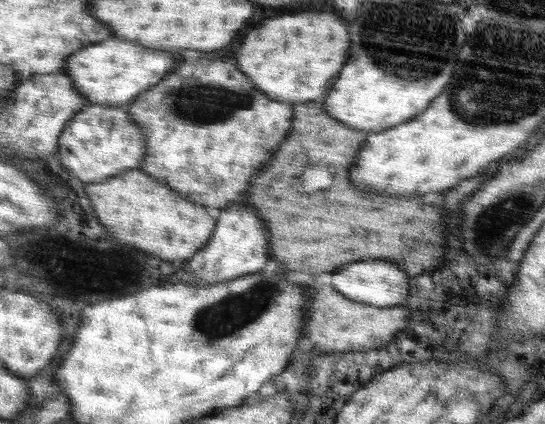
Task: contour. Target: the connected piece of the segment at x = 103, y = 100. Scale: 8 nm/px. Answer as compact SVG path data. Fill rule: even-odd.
M114 36L112 40L104 40L76 50L68 56L68 62L62 71L72 79L78 93L82 93L88 104L104 104L124 106L129 104L140 92L146 92L154 84L158 84L166 74L180 66L184 50L164 51L144 47L136 41Z

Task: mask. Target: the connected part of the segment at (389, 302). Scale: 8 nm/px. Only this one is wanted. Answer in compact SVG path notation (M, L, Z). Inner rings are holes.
M385 260L354 261L332 272L332 286L344 296L375 307L400 305L408 298L411 277L398 263Z

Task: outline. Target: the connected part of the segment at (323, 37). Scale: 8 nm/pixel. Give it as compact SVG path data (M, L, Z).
M296 12L282 14L254 28L244 38L236 65L268 98L280 102L305 103L328 94L348 60L350 34L344 20L335 12Z

